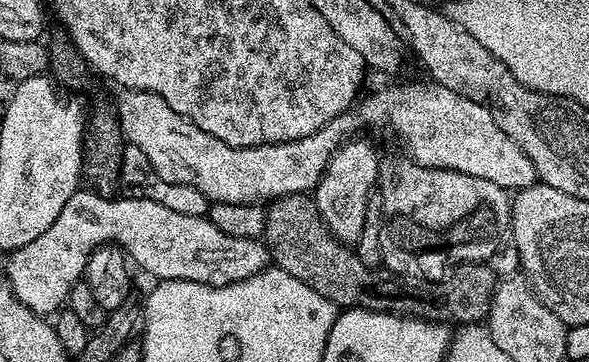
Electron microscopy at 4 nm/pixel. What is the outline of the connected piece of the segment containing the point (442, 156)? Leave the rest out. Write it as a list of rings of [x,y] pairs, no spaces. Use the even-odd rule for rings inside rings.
[[[426,80],[423,86],[390,86],[387,90],[378,90],[363,104],[362,118],[370,126],[387,126],[419,166],[455,170],[480,180],[492,180],[492,184],[507,192],[523,190],[536,181],[532,160],[528,160],[508,136],[504,136],[500,124],[492,120],[492,112],[476,104],[476,100],[468,100],[468,96],[460,96],[460,92],[452,92],[452,88],[444,88],[436,81]]]

